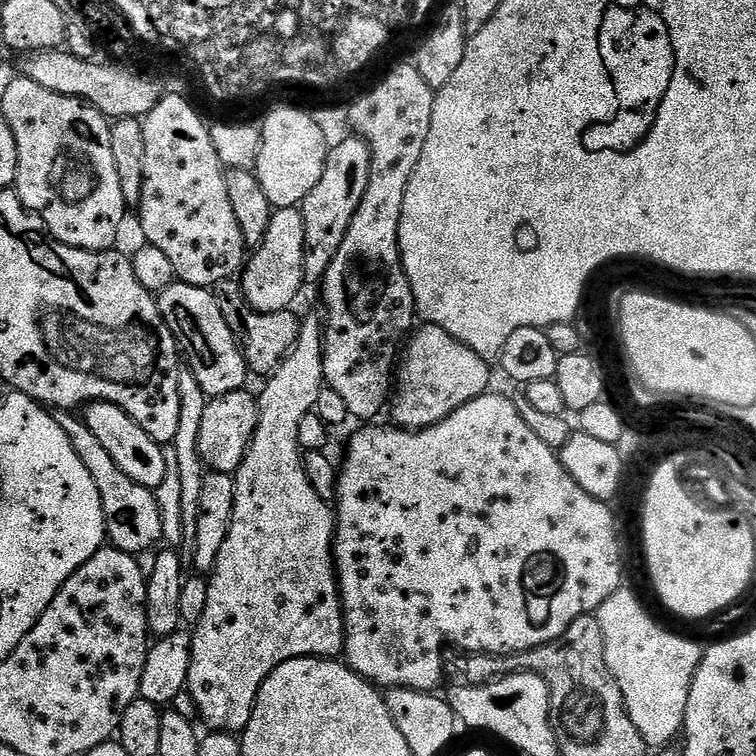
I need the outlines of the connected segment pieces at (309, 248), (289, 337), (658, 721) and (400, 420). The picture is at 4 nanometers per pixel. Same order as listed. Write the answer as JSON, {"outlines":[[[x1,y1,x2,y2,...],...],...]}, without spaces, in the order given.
{"outlines":[[[355,134,349,137,349,140,344,140,341,144,333,143,329,147,322,178,318,178,318,186,314,186,310,194,306,194,302,205,306,226,304,278,308,282,323,281,326,270,330,270,330,262,334,254,338,254,338,246,342,246,346,230,350,230,350,222,370,182,372,152,368,149,368,143]],[[233,278,218,282,214,289,216,301,222,310,222,318,230,326,232,333,240,342,244,357,248,363,249,373,256,372,261,378,275,372,276,367,288,356,289,350,300,333,301,317,295,316,295,311,287,312,255,312,244,297,244,290,239,279]],[[621,586,610,598,606,598,606,602,602,602,602,606,594,615,602,626,602,642,606,646,606,666,614,682,618,682,618,690,622,690,622,698,630,714,630,722,638,726,638,734,642,734,649,749,660,750,671,745,672,739,675,736,677,739,681,735,684,726,686,698,690,698,692,679,700,665,701,645,698,646,684,636,675,636,674,633,659,628,628,586]],[[424,324,419,328,411,335,401,353,390,410,393,423,411,431,445,420,454,410,484,395,492,386,489,361,482,359,465,344,458,343,440,326]]]}

